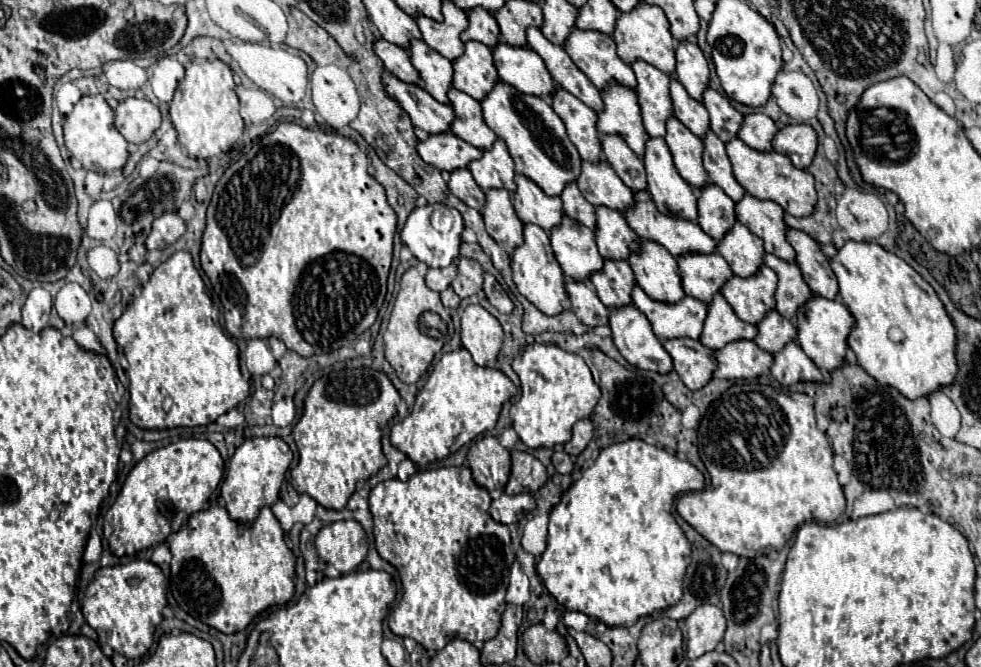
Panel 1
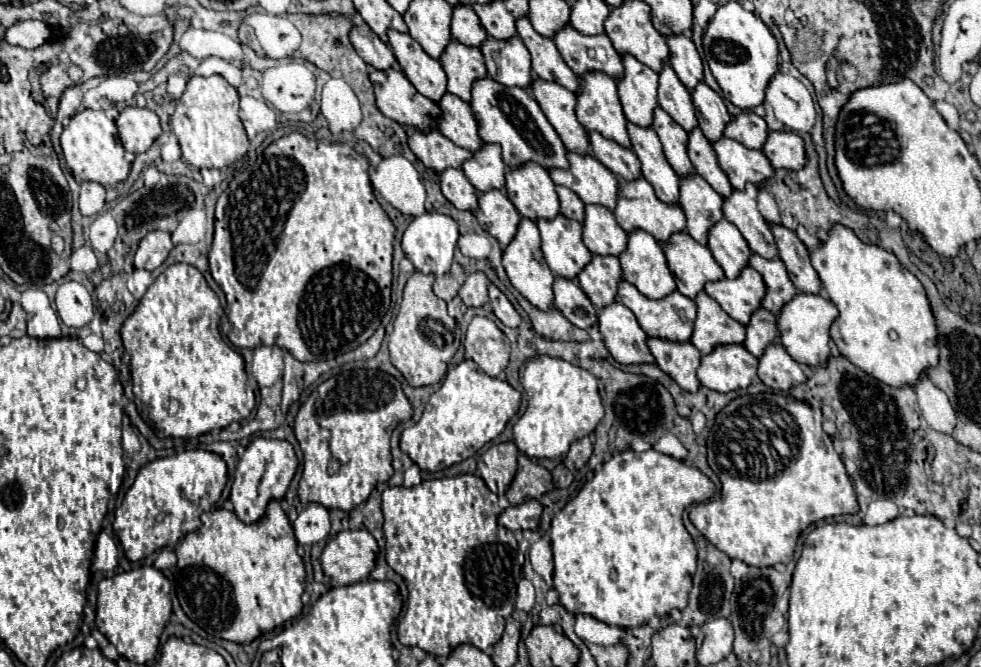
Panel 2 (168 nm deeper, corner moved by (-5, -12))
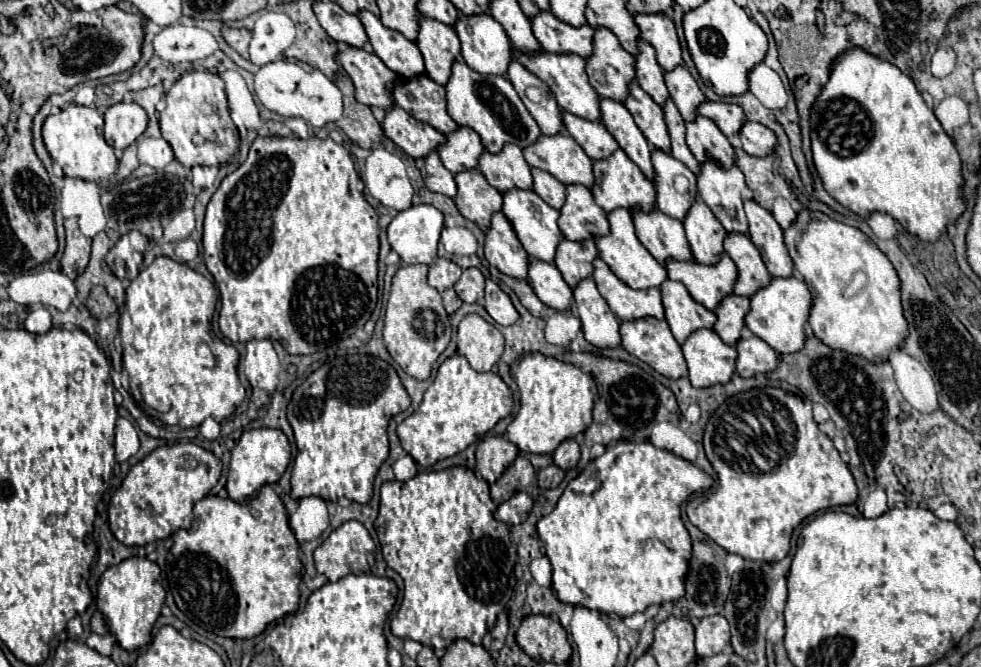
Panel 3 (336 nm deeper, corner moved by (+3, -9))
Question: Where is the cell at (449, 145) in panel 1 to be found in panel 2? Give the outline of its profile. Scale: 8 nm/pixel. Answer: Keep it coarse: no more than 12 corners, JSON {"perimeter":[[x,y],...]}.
{"perimeter":[[416,128],[408,146],[426,168],[442,172],[472,158],[436,128]]}

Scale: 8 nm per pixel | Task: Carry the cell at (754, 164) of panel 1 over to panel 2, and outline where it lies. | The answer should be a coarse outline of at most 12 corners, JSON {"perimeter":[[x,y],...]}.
{"perimeter":[[722,136],[712,142],[730,184],[760,184],[774,172],[760,150]]}

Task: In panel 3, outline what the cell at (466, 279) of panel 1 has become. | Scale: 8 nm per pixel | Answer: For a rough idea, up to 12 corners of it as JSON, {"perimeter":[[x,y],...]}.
{"perimeter":[[466,269],[454,291],[464,303],[476,303],[484,293],[484,275]]}

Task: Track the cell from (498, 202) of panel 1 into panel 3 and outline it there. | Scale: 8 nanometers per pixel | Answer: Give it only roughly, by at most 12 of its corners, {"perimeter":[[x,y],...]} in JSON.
{"perimeter":[[480,171],[456,175],[458,211],[490,229],[502,195]]}

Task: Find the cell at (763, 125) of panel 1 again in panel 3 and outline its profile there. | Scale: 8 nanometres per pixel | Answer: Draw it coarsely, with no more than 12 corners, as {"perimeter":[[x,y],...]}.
{"perimeter":[[706,103],[698,109],[726,137],[740,135],[746,117],[742,107]]}

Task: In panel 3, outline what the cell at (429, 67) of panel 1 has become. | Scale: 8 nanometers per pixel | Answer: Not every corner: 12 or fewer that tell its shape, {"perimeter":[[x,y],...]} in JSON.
{"perimeter":[[370,11],[358,15],[374,53],[394,73],[424,75],[414,41],[386,29]]}

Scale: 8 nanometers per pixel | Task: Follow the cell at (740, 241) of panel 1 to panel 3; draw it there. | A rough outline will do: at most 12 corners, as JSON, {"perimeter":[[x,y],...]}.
{"perimeter":[[696,199],[682,225],[694,259],[716,265],[728,233]]}

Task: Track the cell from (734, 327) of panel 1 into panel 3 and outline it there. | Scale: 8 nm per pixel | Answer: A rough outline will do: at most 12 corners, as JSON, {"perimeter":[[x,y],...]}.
{"perimeter":[[660,285],[666,323],[678,343],[714,329],[716,315],[684,285]]}

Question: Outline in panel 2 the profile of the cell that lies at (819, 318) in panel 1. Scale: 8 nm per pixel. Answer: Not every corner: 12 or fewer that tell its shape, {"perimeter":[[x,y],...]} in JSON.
{"perimeter":[[798,292],[778,314],[784,350],[804,366],[830,358],[836,306]]}

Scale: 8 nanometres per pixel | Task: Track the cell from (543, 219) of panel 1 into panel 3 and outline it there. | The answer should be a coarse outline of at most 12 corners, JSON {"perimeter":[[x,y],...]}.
{"perimeter":[[518,145],[484,151],[478,169],[500,193],[532,189]]}

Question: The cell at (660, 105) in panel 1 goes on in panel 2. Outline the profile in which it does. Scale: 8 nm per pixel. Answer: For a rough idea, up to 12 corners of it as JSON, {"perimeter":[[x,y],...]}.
{"perimeter":[[622,56],[618,96],[630,122],[652,124],[656,72]]}

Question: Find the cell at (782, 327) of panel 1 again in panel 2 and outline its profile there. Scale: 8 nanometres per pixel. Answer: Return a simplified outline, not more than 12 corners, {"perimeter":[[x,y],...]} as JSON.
{"perimeter":[[758,308],[742,346],[752,356],[778,338],[776,316]]}

